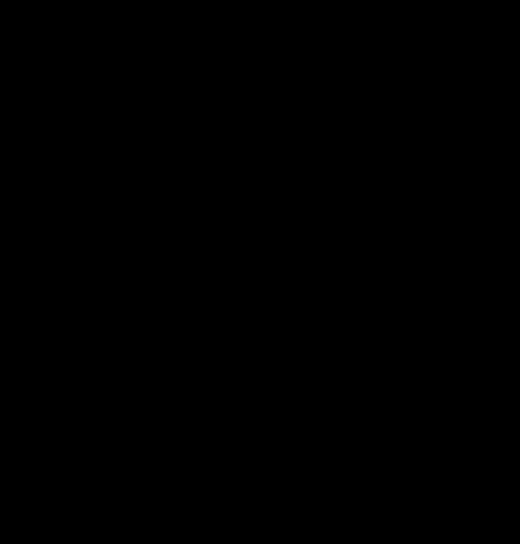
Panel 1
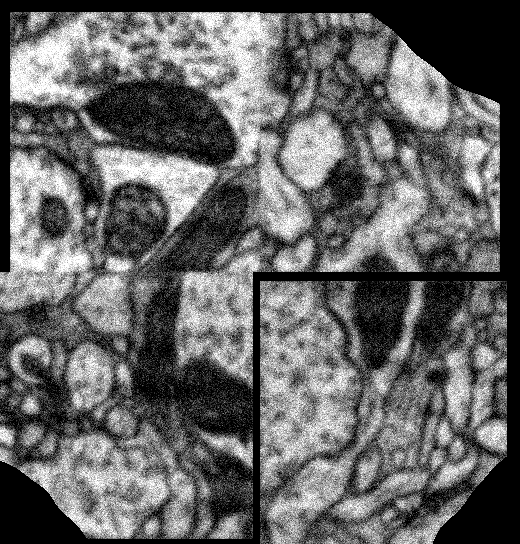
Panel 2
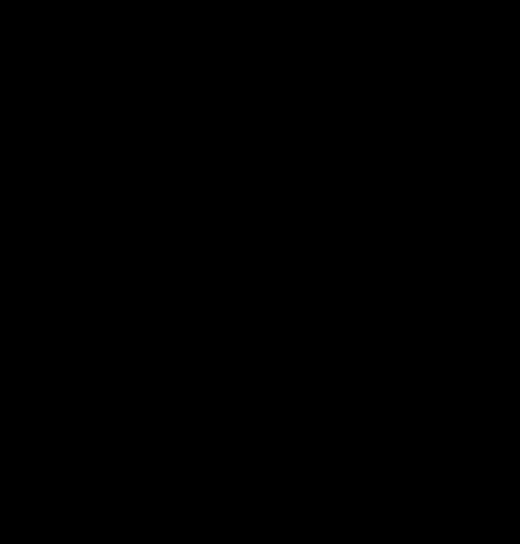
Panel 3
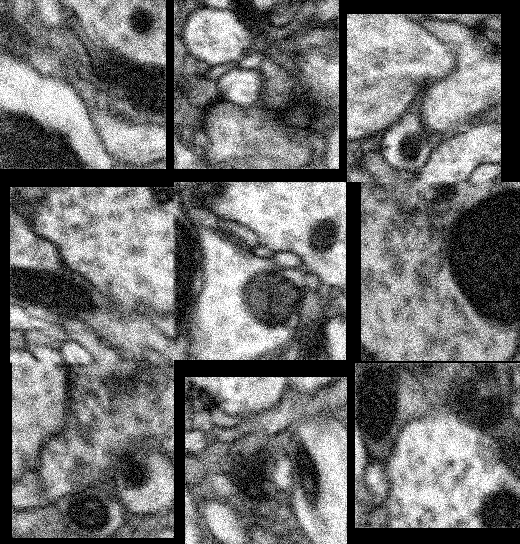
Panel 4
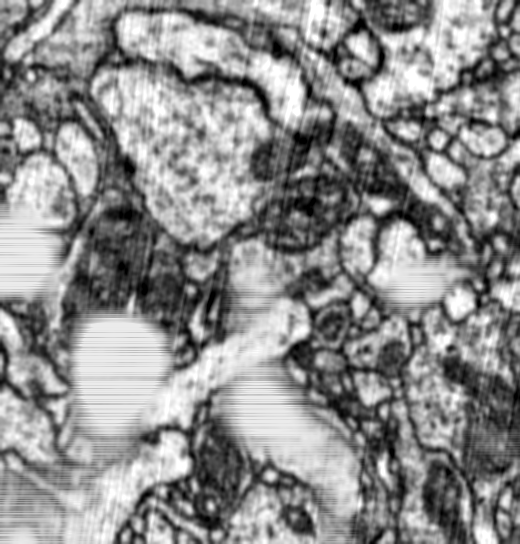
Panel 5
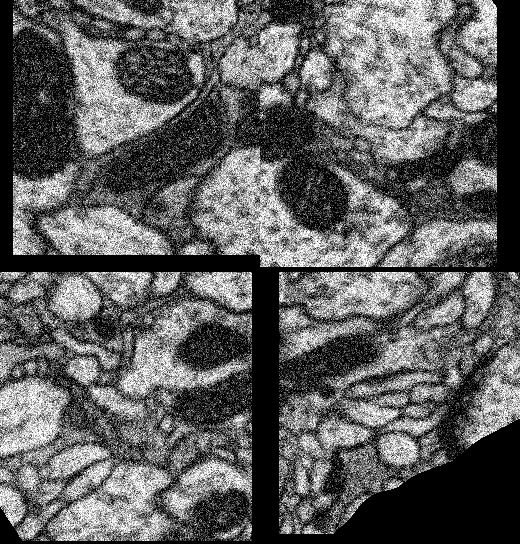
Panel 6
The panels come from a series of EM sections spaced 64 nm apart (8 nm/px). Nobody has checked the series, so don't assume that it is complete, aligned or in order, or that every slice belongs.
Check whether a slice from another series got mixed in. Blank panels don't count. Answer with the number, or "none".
5

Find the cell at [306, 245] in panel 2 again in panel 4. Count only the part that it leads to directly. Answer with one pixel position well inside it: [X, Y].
[375, 475]

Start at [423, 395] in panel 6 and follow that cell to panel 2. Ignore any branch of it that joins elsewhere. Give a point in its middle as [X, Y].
[438, 457]

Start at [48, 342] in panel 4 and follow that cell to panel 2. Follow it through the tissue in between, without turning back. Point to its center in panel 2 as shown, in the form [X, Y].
[445, 434]

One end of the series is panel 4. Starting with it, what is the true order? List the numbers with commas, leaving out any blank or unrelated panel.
4, 6, 2

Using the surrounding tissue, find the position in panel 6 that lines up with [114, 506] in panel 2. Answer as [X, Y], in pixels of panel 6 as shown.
[412, 72]

